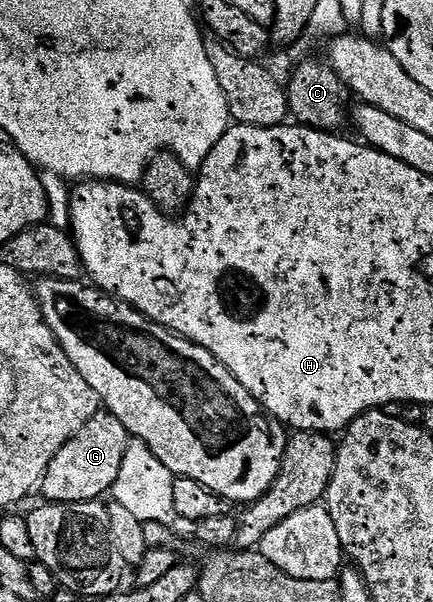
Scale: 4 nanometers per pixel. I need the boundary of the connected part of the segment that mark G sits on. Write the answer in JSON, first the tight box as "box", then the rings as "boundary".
{"box":[41,412,129,502],"boundary":[[[100,412],[93,415],[83,427],[59,449],[57,456],[49,464],[41,483],[44,499],[47,502],[94,502],[102,499],[103,493],[110,491],[117,480],[117,472],[121,472],[123,452],[127,448],[129,435],[117,416]]]}

